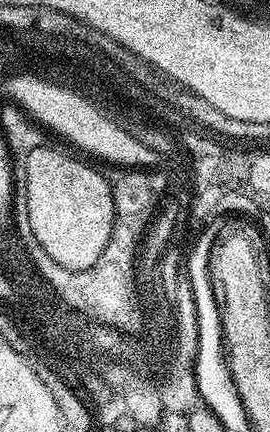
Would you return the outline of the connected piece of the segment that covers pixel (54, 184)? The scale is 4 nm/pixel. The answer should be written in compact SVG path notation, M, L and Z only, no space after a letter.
M51 145L33 149L28 161L21 168L23 179L27 182L25 194L28 203L28 219L32 225L34 237L43 239L43 247L58 265L69 270L89 269L108 245L110 231L115 228L115 206L111 196L111 186L102 170L94 171L87 163L74 159L71 155L62 155L54 151Z

